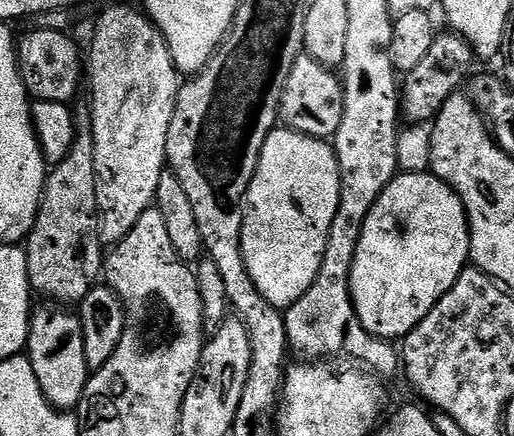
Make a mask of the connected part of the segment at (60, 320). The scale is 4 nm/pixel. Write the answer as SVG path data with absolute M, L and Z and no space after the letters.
M62 306L33 309L30 318L30 337L24 349L32 362L32 374L40 382L44 398L60 412L70 412L82 403L86 383L90 380L92 369L84 358L84 330L81 315L72 313Z

